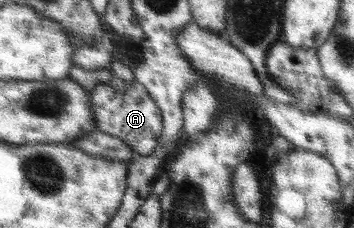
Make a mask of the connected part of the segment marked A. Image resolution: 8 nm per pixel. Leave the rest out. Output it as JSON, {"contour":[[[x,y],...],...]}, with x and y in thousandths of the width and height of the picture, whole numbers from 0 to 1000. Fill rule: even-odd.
{"contour":[[[328,342],[299,368],[277,368],[254,404],[254,461],[260,461],[260,504],[277,570],[362,627],[373,645],[373,671],[418,684],[441,654],[463,557],[458,504],[404,368],[379,351],[373,373],[362,373]]]}

